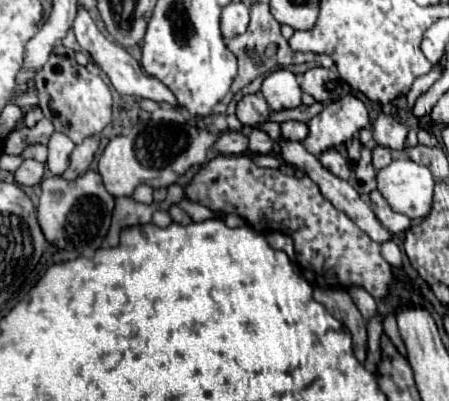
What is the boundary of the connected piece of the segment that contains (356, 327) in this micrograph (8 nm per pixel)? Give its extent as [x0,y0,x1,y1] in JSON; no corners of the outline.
[314,289,366,361]

